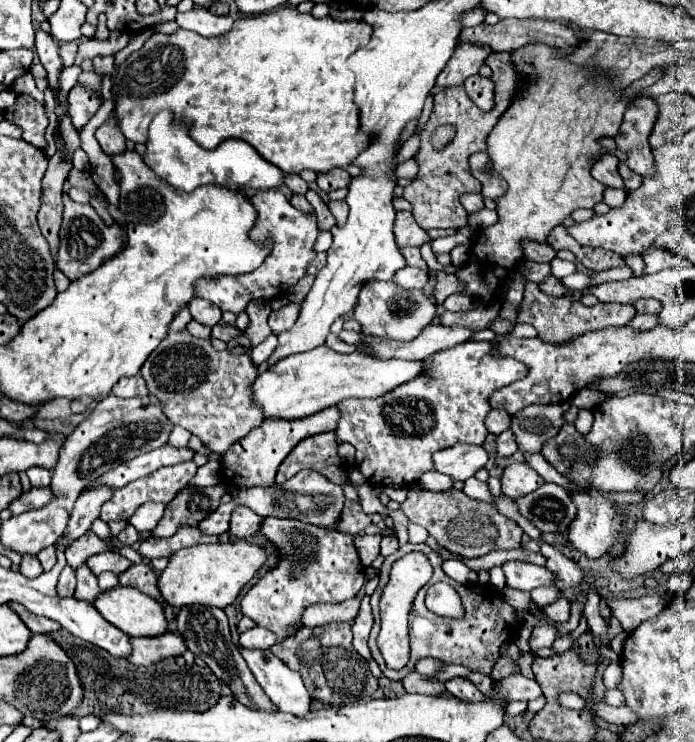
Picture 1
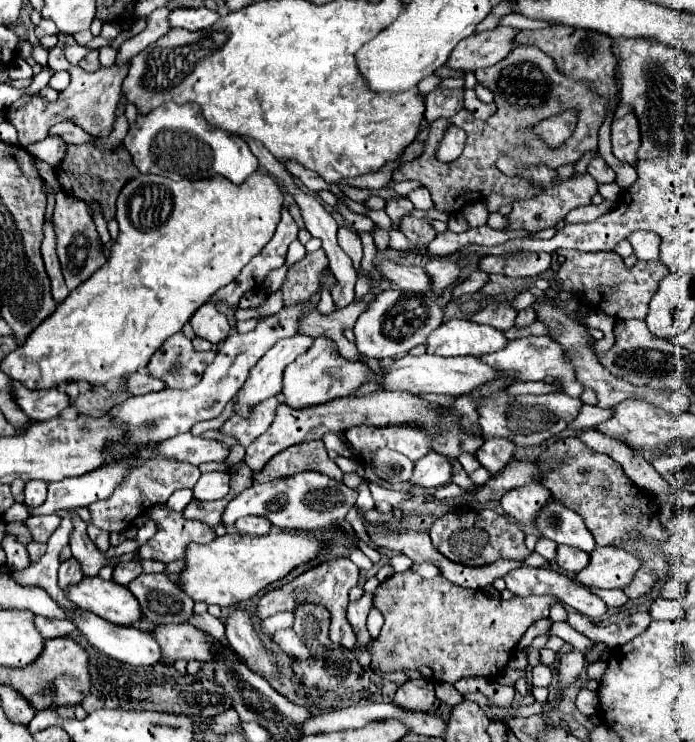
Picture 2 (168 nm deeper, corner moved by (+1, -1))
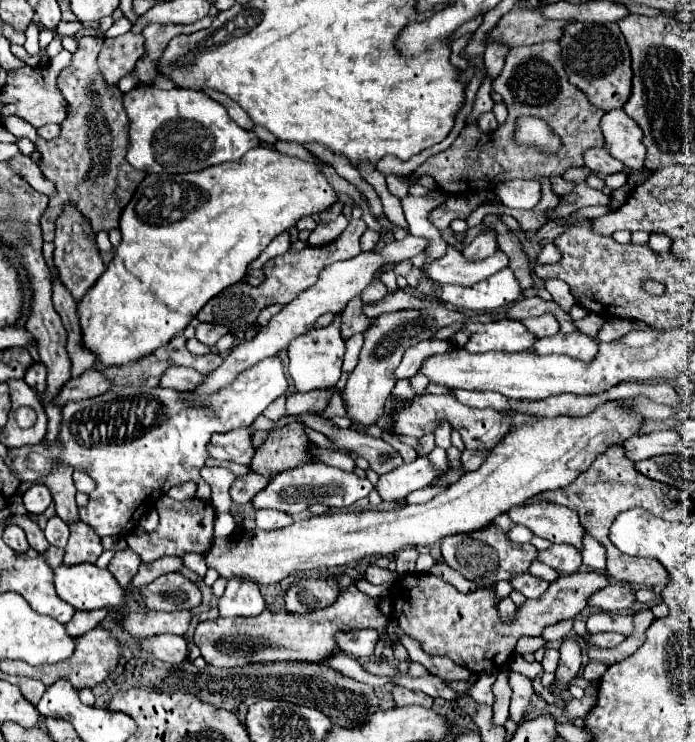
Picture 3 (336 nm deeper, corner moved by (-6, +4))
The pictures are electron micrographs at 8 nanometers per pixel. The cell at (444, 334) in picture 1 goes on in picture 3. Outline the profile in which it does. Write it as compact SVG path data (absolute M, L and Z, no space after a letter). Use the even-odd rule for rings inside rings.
M502 319L494 323L464 323L452 339L454 347L470 353L486 351L530 351L536 343L536 335L530 333L520 321Z

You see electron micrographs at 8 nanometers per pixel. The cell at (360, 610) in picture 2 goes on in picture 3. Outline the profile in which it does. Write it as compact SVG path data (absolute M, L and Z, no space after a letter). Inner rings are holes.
M348 585L348 589L342 589L338 599L324 609L316 609L310 613L274 613L264 609L264 613L260 613L260 617L218 617L214 621L202 621L196 627L194 633L194 643L200 647L202 657L208 665L212 667L236 667L236 665L248 665L248 663L272 663L272 661L312 661L312 663L324 663L326 659L332 657L332 653L340 653L342 649L336 645L336 635L340 631L358 631L358 629L366 629L366 627L374 627L378 631L382 631L386 627L388 619L380 613L376 601L368 595L364 595L362 591L356 589L356 585Z

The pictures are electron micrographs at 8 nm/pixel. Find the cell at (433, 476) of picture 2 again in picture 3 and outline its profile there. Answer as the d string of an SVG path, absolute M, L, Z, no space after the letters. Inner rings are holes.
M418 457L416 461L412 461L408 465L400 465L394 471L380 475L380 479L376 483L376 491L386 503L398 503L410 491L430 485L432 477L434 477L434 469L432 469L428 457Z

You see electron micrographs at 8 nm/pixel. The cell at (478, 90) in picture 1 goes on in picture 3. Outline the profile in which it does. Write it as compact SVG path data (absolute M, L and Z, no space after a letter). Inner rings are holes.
M490 111L490 113L484 113L484 115L480 117L478 125L480 125L480 131L484 131L484 133L492 133L492 131L498 127L496 117L494 117L494 113L492 113L492 111Z

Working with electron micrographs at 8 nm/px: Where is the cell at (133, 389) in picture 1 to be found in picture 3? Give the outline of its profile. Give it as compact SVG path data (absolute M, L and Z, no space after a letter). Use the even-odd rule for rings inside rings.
M170 367L162 379L160 379L160 387L170 387L170 389L178 389L178 391L192 391L196 389L196 385L200 381L204 381L206 375L190 369L190 367Z

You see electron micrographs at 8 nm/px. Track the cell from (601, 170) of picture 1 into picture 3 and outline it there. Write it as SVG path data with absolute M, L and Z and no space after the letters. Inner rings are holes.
M592 147L584 151L584 165L600 177L624 171L624 165L620 165L620 161L616 161L604 147Z

